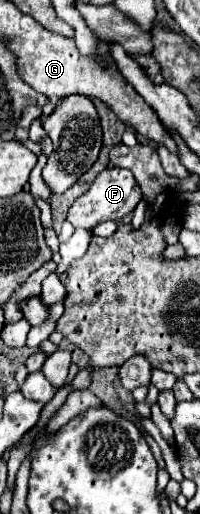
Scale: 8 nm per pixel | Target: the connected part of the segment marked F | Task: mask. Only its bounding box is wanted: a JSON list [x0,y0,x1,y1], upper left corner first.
[67,166,141,230]

